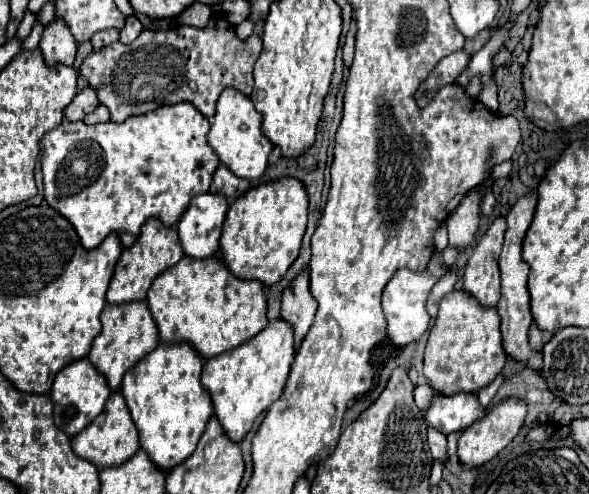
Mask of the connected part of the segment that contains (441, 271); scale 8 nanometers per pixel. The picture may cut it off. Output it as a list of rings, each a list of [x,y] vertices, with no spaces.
[[[432,256],[424,272],[412,272],[412,270],[398,270],[392,280],[386,284],[384,294],[382,294],[382,308],[388,320],[388,336],[396,346],[408,346],[410,342],[418,340],[430,324],[430,316],[426,310],[426,300],[432,290],[432,286],[446,274],[446,266],[442,256]]]

